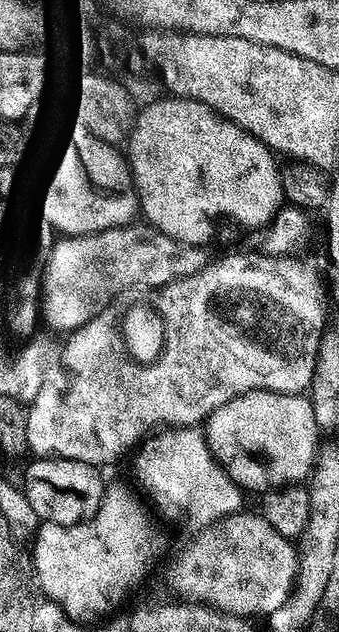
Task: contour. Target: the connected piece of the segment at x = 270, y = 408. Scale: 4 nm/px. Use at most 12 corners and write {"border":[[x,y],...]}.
{"border":[[251,390],[206,419],[241,491],[311,475],[311,397]]}

